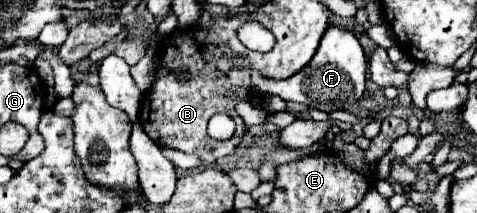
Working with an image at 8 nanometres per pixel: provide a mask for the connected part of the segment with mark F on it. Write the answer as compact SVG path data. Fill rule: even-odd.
M334 20L322 40L320 46L310 60L308 66L304 66L298 74L282 80L282 82L268 82L256 72L252 72L252 84L260 92L270 92L274 96L280 96L286 102L304 104L308 108L332 112L332 110L350 110L364 94L366 90L366 56L358 42L358 36L352 28L342 24L340 20Z

